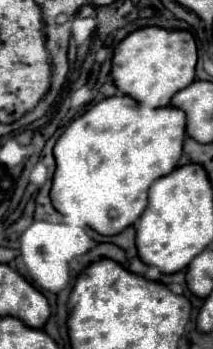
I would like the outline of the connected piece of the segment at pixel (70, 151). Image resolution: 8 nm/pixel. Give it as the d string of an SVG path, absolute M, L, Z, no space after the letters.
M128 95L108 97L96 103L82 117L74 119L54 145L56 171L50 189L54 209L64 217L76 215L98 235L118 235L128 225L132 225L146 209L150 185L176 169L182 155L184 135L184 113L180 113L180 109L150 109Z

